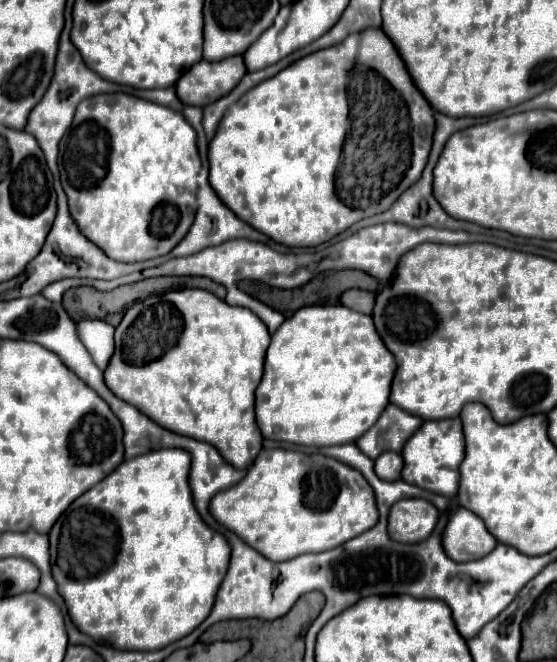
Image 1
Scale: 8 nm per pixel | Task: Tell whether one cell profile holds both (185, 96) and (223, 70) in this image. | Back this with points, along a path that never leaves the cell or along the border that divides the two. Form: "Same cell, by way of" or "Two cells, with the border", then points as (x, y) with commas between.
Same cell, by way of (188, 99)

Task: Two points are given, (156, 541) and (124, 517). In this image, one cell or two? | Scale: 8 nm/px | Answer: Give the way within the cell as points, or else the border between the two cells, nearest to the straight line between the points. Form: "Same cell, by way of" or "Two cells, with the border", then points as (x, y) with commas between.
Same cell, by way of (130, 539)

